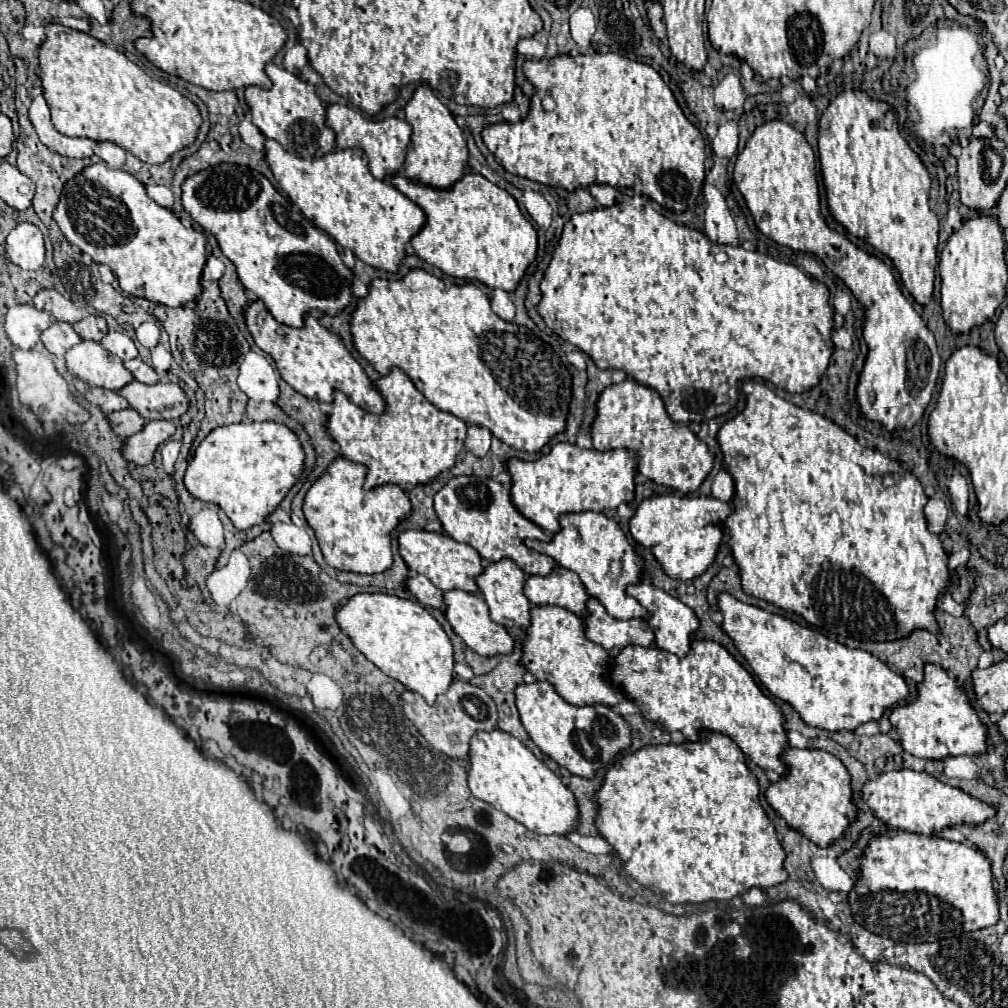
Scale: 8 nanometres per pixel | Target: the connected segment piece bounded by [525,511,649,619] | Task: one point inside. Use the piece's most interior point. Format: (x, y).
(593, 545)

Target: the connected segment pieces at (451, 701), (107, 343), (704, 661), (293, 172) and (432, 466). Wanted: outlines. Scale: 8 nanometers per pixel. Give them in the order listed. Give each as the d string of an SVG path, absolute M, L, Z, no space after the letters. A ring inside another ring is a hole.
M455 679L453 685L449 687L449 691L445 695L441 695L437 699L435 705L427 705L425 699L413 691L405 691L401 695L401 703L405 709L405 715L415 723L415 727L419 729L419 733L441 753L445 753L447 757L453 757L453 759L459 759L459 761L467 761L469 759L469 741L473 737L473 733L477 731L495 731L497 729L497 719L499 719L499 709L495 705L495 701L479 687L471 685L471 683L465 683L465 681L459 681ZM463 701L473 701L477 707L479 707L479 719L473 719L465 707L463 707Z
M109 331L109 333L101 339L101 345L103 345L109 353L117 355L117 357L123 359L123 361L135 359L135 357L139 355L139 353L137 353L137 347L135 347L135 343L133 343L133 339L131 339L129 335L121 333L121 331Z
M693 641L691 653L685 659L661 651L659 647L625 647L617 657L613 657L613 681L625 689L625 693L641 707L641 713L649 721L661 721L669 731L681 731L687 741L699 741L701 731L715 731L731 737L739 749L761 769L771 769L777 775L787 775L787 765L781 755L789 747L785 715L769 699L761 687L755 683L751 673L723 647L715 641Z
M269 139L265 161L279 187L321 231L341 247L351 249L363 263L387 273L399 271L405 259L405 245L423 229L427 217L397 187L369 173L369 163L361 149L337 149L319 159L303 159L287 153L277 141Z
M393 367L389 375L379 377L375 387L387 401L387 411L383 415L363 411L343 393L335 391L333 413L327 421L327 429L339 443L343 457L369 469L365 489L387 483L405 483L409 487L425 485L437 475L449 471L459 461L459 455L465 447L467 423L431 405L423 393L417 391L413 381L397 367Z

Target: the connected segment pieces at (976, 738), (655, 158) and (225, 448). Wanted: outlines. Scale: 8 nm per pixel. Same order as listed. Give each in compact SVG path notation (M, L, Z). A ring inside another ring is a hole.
M925 665L925 679L919 685L917 701L893 709L889 719L901 733L901 747L921 759L945 759L957 755L973 757L993 751L987 743L987 725L979 719L963 683L939 665Z
M617 53L577 57L557 55L553 59L525 61L523 73L537 87L537 93L531 99L529 115L521 123L497 123L481 133L485 145L505 171L569 191L577 187L589 189L591 185L627 187L651 197L655 203L675 213L695 209L705 181L705 139L701 131L683 115L669 85L651 65L629 61ZM543 97L551 97L555 101L553 111L545 111L541 107Z
M237 423L217 427L201 441L185 471L185 487L193 497L219 505L237 529L249 529L279 507L303 469L303 445L287 425Z

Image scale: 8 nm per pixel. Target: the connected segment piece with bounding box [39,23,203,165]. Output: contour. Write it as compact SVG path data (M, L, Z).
M59 23L45 25L47 39L39 49L43 95L51 109L55 129L67 137L87 137L93 141L111 141L139 157L143 163L165 163L173 153L193 145L203 123L197 105L177 89L151 79L143 69L129 61L123 53L107 47L99 39L63 27Z

